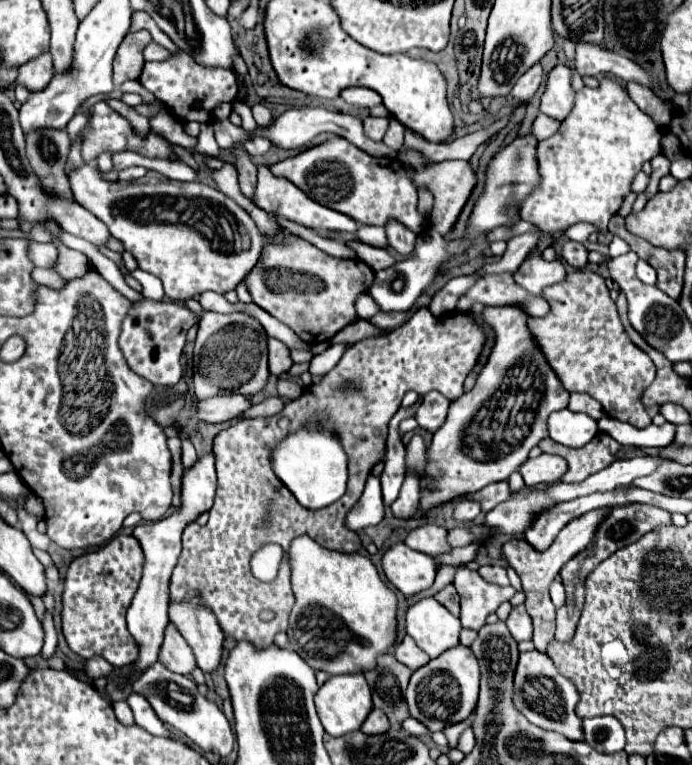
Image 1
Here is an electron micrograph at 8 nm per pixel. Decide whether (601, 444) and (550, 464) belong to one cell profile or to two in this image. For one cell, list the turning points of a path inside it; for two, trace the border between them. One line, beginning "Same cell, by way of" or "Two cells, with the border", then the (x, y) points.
Two cells, with the border (543, 452), (561, 456), (568, 463), (568, 471), (563, 475), (560, 482)

